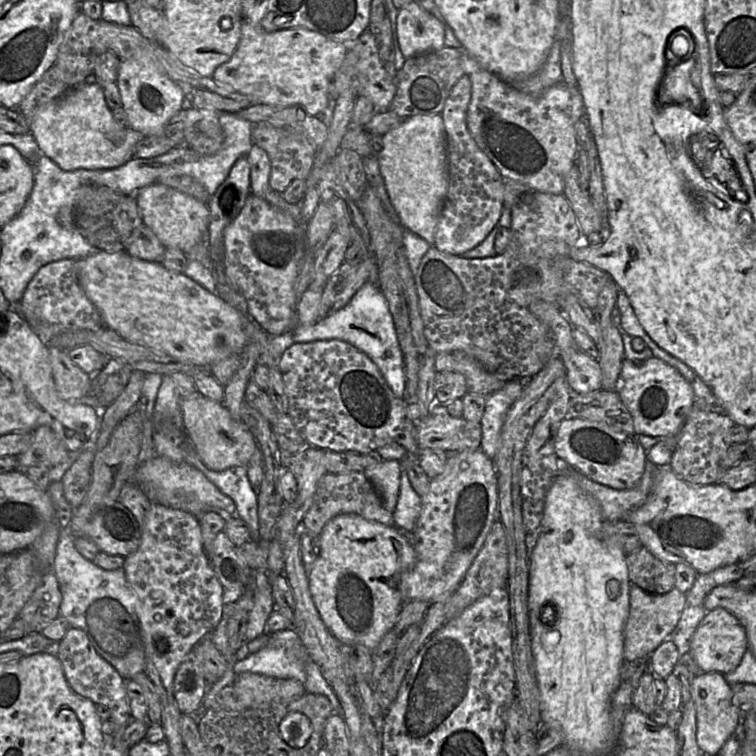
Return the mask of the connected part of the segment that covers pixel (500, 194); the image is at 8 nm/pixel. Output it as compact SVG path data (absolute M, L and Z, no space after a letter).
M463 75L453 86L441 117L445 126L448 190L435 231L433 247L456 256L481 244L498 226L503 211L505 179L488 156L478 147L467 128L471 81Z

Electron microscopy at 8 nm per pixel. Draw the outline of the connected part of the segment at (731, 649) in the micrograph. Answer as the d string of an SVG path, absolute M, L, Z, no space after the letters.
M717 607L706 612L693 634L690 655L702 672L726 674L733 671L748 649L746 630L741 622L729 611Z

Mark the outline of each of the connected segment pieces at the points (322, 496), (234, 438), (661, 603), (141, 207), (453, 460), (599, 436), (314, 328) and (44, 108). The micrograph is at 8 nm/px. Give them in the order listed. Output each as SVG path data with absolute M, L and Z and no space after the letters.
M364 472L326 473L318 481L313 502L302 522L302 531L319 536L332 518L350 513L387 526L394 525L393 514L384 507L378 491Z
M197 390L190 397L182 397L180 406L187 441L209 469L222 471L231 467L248 465L252 455L258 449L255 437L242 421L232 418L222 403L207 398Z
M636 584L630 587L630 610L624 628L624 662L649 657L658 646L669 638L679 622L686 604L686 594L675 587L666 594L652 594Z
M153 183L138 189L136 201L142 222L154 232L165 248L175 247L186 254L207 233L207 203L193 196L161 183Z
M481 449L447 453L443 473L430 479L429 491L421 499L421 512L412 532L416 559L400 581L405 603L413 600L433 603L452 595L483 547L493 524L499 519L495 460Z
M565 418L561 421L555 439L555 452L571 468L577 469L594 482L615 490L637 487L648 458L636 435L615 431L604 422L581 418Z
M367 281L343 308L313 324L295 326L292 336L295 342L301 343L330 339L350 343L377 365L395 396L404 398L406 378L403 353L387 300L378 284Z
M96 82L82 83L69 89L60 97L41 105L31 124L31 134L36 140L41 154L53 160L64 171L119 167L134 157L135 146L145 137L130 126L125 127L116 122L105 101L103 87Z

